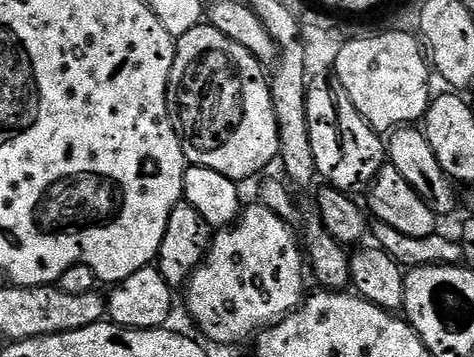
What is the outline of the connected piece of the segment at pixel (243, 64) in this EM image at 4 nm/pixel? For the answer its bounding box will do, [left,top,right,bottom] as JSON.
[167,23,279,183]

